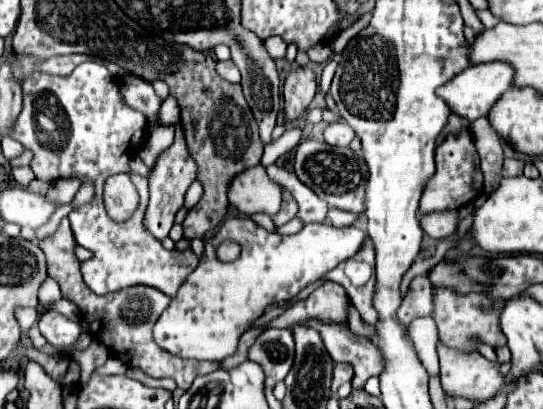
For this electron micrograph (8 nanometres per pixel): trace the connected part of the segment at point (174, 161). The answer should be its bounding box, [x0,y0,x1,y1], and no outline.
[146,125,196,239]

